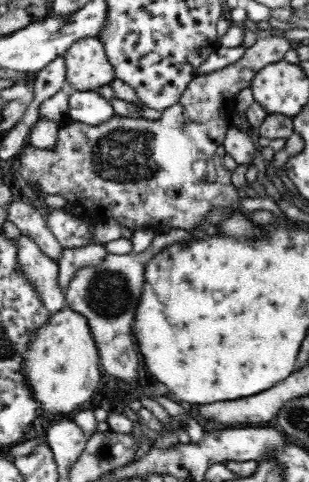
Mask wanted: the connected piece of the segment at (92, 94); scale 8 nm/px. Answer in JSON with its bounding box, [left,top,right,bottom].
[68,90,115,125]

